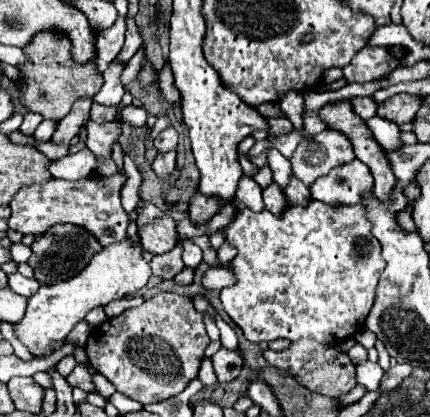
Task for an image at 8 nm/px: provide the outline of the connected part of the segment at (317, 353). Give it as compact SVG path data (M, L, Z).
M302 338L298 342L292 342L286 350L282 352L274 352L274 350L266 350L264 358L270 366L288 372L290 376L294 376L298 380L298 384L302 384L304 388L308 388L310 392L318 392L324 396L344 396L352 386L356 386L356 376L354 376L354 364L348 358L348 354L338 352L336 346L324 346L312 338Z

